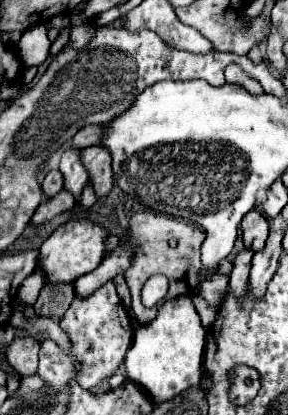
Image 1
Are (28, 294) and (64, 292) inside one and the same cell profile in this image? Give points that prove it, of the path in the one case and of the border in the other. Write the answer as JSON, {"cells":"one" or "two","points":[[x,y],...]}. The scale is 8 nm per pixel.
{"cells":"two","points":[[34,306],[34,304],[37,302],[37,299],[39,298],[41,289],[43,288],[44,282],[46,280]]}

